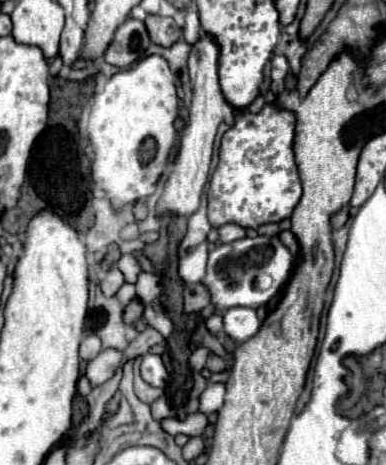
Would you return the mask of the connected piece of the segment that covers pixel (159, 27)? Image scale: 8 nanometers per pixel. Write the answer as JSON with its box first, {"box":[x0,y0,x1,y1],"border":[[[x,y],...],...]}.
{"box":[144,16,182,46],"border":[[[148,16],[144,20],[150,40],[158,46],[172,46],[174,42],[178,42],[182,38],[182,30],[176,26],[176,22],[172,18],[164,18],[164,16]]]}

